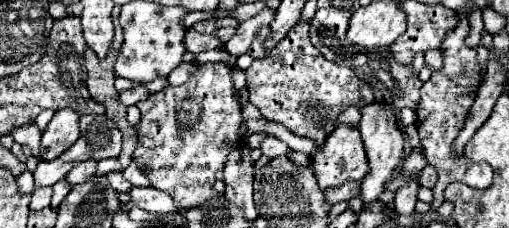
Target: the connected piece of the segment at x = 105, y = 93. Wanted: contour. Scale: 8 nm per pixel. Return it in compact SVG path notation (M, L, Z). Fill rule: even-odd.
M115 22L115 38L113 38L113 44L111 44L109 56L105 60L97 60L97 56L87 50L85 62L87 62L87 74L89 74L87 88L89 88L91 98L105 106L105 110L107 110L105 116L111 116L111 120L115 120L117 128L123 134L123 150L119 154L119 162L121 162L123 168L127 168L131 164L133 150L137 148L137 132L127 122L127 118L125 118L127 108L123 104L119 104L117 90L113 86L113 82L115 82L115 72L113 72L115 60L113 58L119 52L121 44L123 44L123 30L121 30L119 22Z

